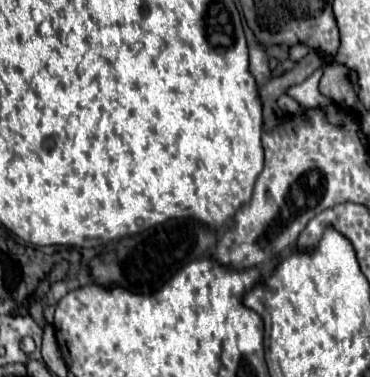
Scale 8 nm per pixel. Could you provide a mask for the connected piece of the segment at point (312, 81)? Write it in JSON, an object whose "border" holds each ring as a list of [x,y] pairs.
{"border":[[[318,70],[318,74],[312,74],[306,82],[302,84],[296,84],[296,86],[290,86],[286,90],[288,96],[292,96],[296,102],[300,102],[302,106],[310,108],[310,106],[318,106],[318,102],[332,102],[330,98],[322,96],[320,90],[318,90],[318,82],[322,78],[322,70]]]}

